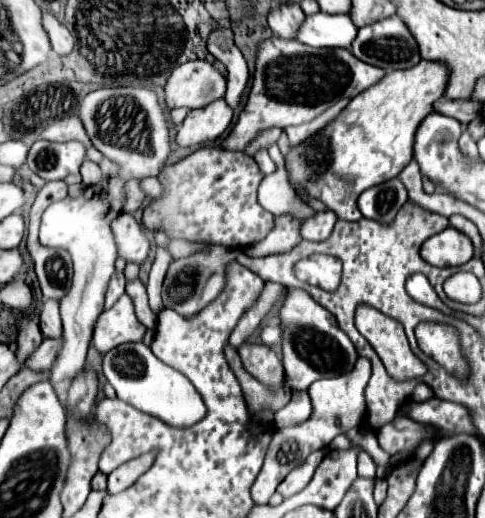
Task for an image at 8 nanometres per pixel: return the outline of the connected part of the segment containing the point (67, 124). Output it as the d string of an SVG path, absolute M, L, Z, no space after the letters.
M70 115L70 117L62 117L62 119L54 119L40 135L42 139L48 139L48 141L80 141L84 145L90 145L90 139L82 127L82 121L76 117L76 115Z

